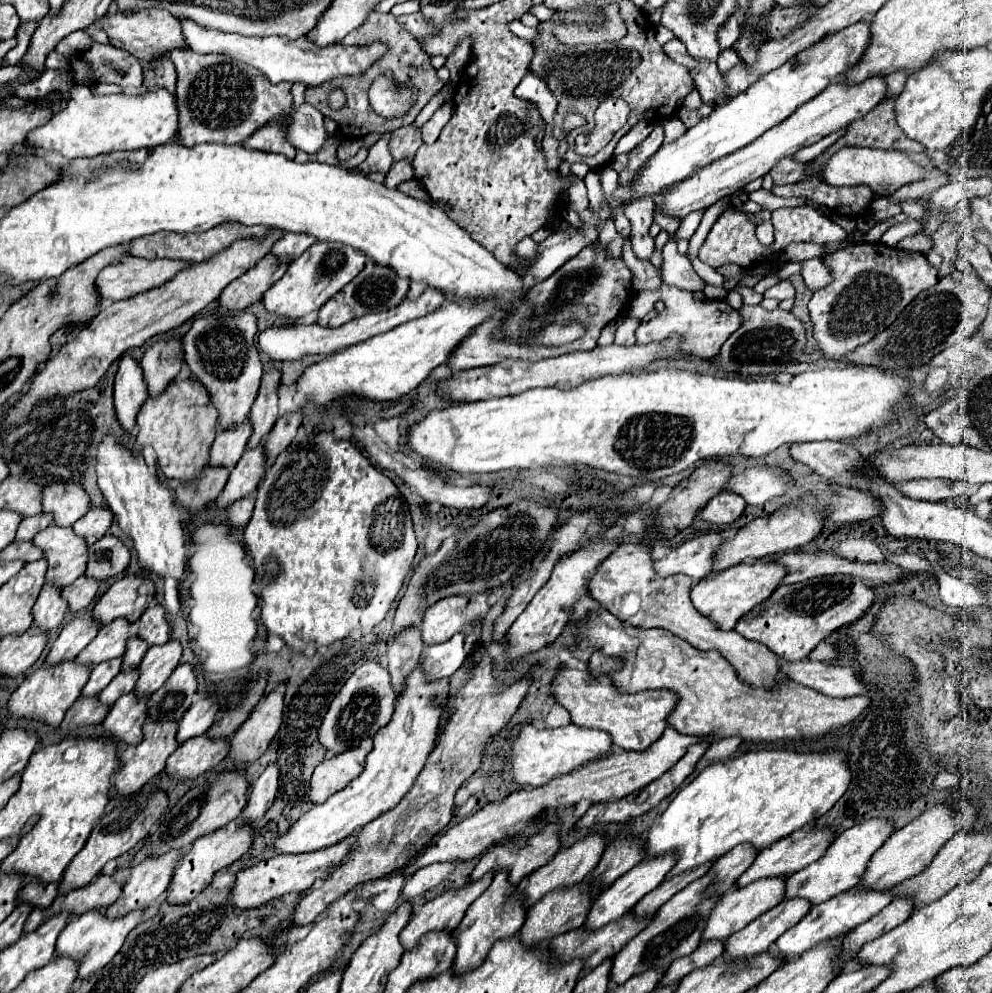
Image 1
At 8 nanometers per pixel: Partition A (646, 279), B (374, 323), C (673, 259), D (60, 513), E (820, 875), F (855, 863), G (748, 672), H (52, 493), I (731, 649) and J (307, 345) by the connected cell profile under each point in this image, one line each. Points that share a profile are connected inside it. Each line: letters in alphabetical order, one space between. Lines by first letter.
A
B J
C
D H
E F
G I

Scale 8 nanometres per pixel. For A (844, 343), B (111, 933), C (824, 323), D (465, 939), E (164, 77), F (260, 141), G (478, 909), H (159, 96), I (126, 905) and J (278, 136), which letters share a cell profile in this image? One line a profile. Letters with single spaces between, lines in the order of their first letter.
A C
B
D G
E
F J
H
I

